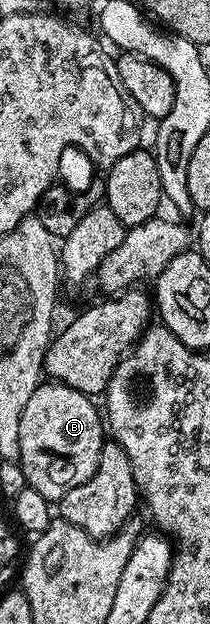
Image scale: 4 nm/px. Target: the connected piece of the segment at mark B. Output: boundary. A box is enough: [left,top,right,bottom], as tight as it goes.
[19,381,103,501]

